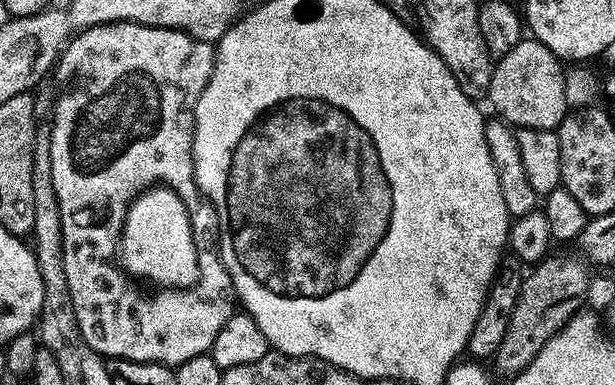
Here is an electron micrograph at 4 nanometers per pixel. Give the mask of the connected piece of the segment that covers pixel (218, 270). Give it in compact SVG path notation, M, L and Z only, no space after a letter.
M104 22L96 26L90 26L87 30L75 33L66 43L66 49L62 51L56 63L56 75L63 82L62 91L52 106L54 114L54 126L50 131L50 155L52 156L52 184L56 188L56 200L60 204L60 224L62 225L62 239L64 240L64 272L68 276L68 292L72 292L72 308L76 312L76 324L84 336L84 340L103 358L123 358L133 362L159 362L161 366L177 368L192 356L209 354L212 348L212 340L216 340L216 332L228 324L228 320L236 313L236 295L234 285L226 271L226 265L222 263L219 251L213 250L211 254L202 254L202 286L198 290L190 290L190 294L158 294L154 302L150 298L138 298L122 277L127 271L115 265L115 257L119 253L121 239L119 233L122 230L126 213L135 205L134 198L141 196L145 190L153 186L167 186L169 193L175 194L191 208L194 208L194 230L198 230L198 246L216 246L216 230L213 225L208 226L205 210L201 207L204 199L194 179L194 109L208 84L208 80L214 71L215 47L211 43L193 38L183 30L169 30L159 26L142 26L138 22Z

